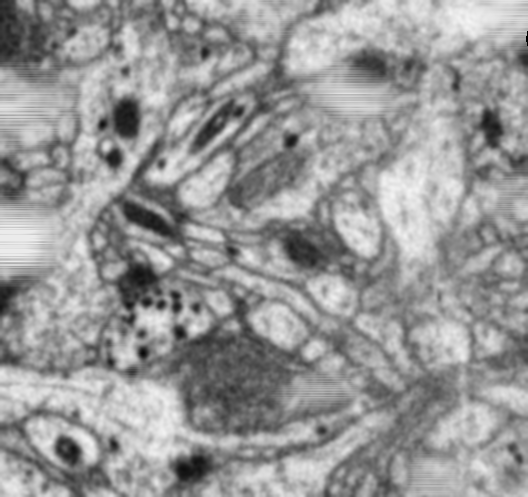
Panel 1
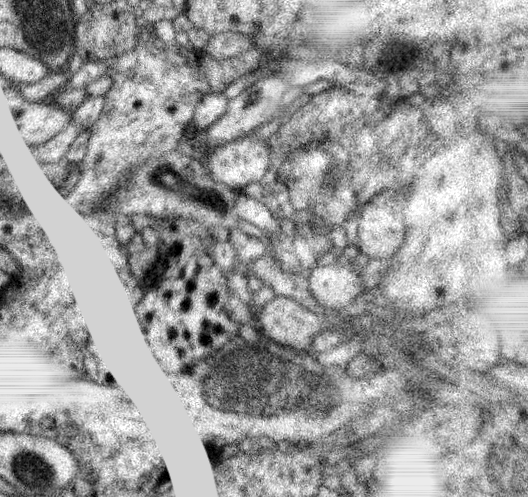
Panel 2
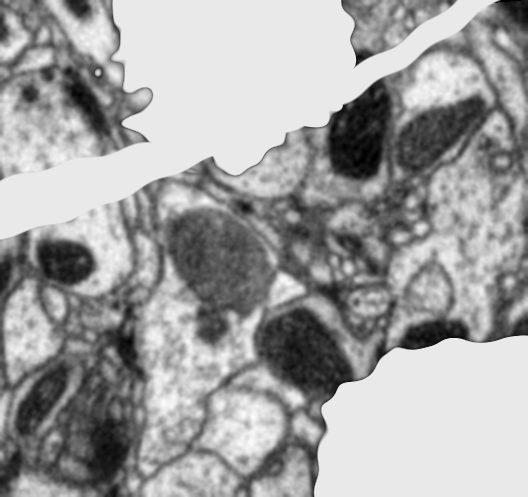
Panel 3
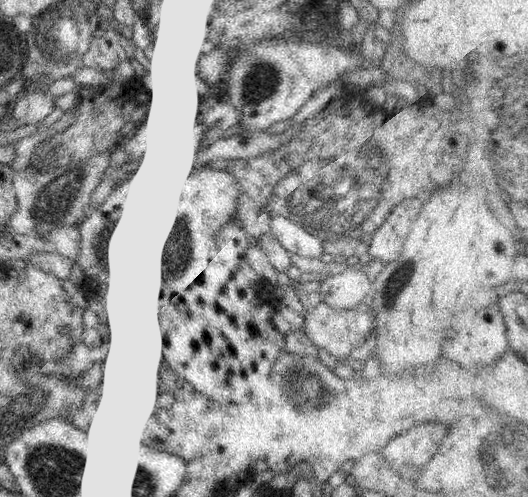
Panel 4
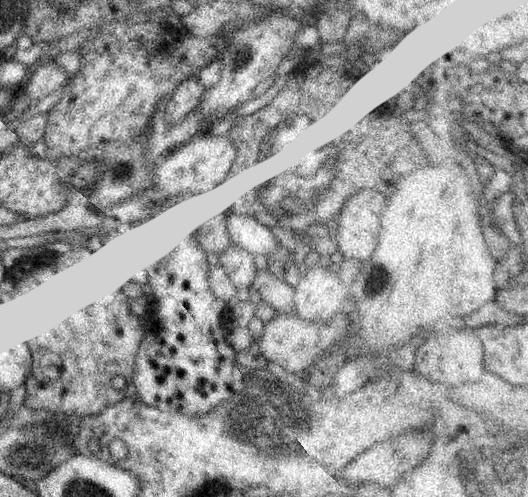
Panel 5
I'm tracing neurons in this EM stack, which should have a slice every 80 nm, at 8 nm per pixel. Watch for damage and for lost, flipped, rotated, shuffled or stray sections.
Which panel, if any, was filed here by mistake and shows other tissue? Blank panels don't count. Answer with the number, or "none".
3

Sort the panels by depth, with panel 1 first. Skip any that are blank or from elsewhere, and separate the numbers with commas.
1, 2, 5, 4

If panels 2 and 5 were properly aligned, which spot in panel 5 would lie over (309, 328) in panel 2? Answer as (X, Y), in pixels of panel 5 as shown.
(301, 347)

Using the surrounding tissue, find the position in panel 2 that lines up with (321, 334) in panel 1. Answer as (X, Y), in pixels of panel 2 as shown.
(323, 326)

